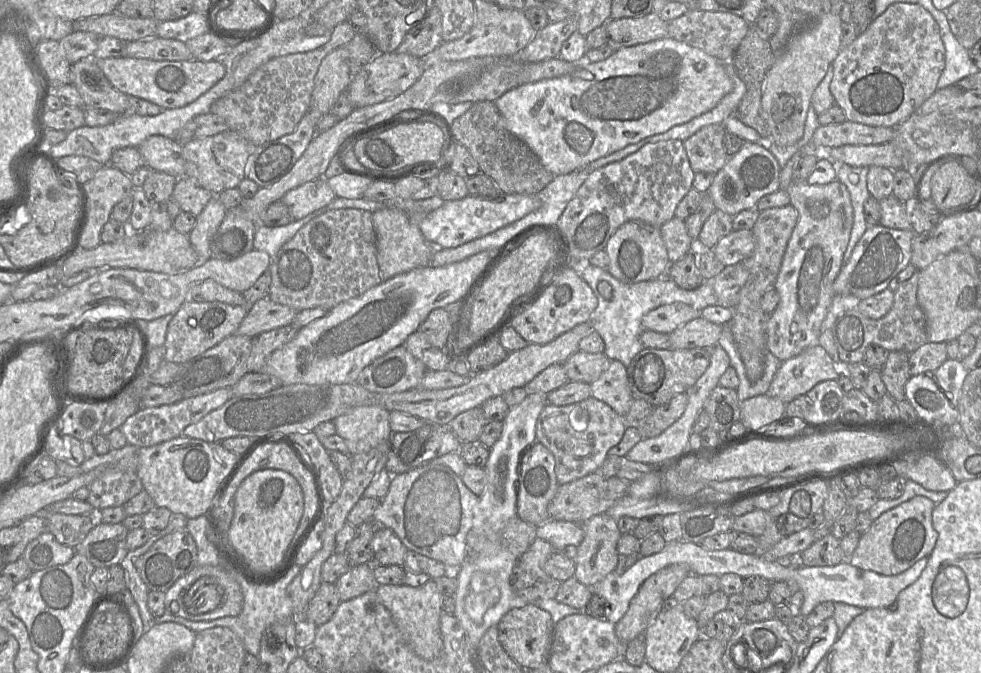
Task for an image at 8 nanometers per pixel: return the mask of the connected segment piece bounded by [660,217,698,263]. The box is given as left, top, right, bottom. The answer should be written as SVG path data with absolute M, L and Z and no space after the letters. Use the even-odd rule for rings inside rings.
M673 217L660 227L662 240L671 263L689 252L697 252L696 242L689 236L685 220Z

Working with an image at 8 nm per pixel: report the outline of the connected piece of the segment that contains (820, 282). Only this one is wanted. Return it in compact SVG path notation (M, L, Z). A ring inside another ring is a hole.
M837 179L822 185L793 182L787 192L790 205L798 211L798 222L787 244L774 286L780 301L768 316L766 327L767 349L780 362L818 343L820 327L835 296L833 283L843 266L843 255L854 222L850 193Z

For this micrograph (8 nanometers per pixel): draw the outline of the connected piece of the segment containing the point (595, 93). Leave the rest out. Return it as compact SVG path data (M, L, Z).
M668 36L655 41L621 48L614 51L610 57L603 61L590 62L584 59L572 63L575 63L575 70L573 72L561 77L543 79L515 87L505 92L494 102L506 122L507 129L524 141L539 157L545 169L554 176L584 170L590 163L601 157L619 151L628 145L636 144L646 137L661 134L674 126L689 122L690 120L712 110L722 100L722 98L733 89L732 81L725 70L723 61L708 55L698 48L691 47L684 42L680 42Z

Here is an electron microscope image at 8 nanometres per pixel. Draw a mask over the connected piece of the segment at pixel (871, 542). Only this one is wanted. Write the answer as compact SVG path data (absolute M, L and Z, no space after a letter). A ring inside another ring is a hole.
M915 496L882 513L861 535L857 548L847 560L859 569L871 570L881 575L904 572L918 560L928 557L936 544L938 533L932 524L935 506L927 497Z

